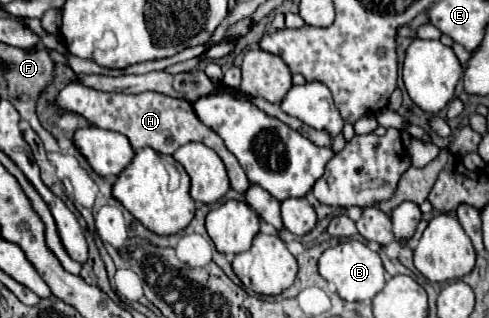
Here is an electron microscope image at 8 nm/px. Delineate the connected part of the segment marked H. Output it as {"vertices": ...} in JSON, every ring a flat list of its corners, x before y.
{"vertices":[[68,84,54,98,54,106,60,112,68,110,68,112,84,116,96,128,114,130,114,132,124,134,130,140,130,146,134,150,150,146,160,154,174,154,180,146,188,144,188,142,206,144,208,148,212,148,222,158,222,162,226,166,226,172,228,172,230,188,234,188,236,192,244,192,250,184,242,166,238,164,236,156,224,146,224,140,214,130,210,130,208,126,204,126,198,120,192,104,188,100,170,98,170,96,164,96,164,94,158,94,158,92,118,94,118,92,98,92,94,88,86,88,86,86,80,86,80,84]]}

